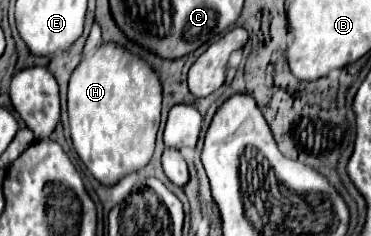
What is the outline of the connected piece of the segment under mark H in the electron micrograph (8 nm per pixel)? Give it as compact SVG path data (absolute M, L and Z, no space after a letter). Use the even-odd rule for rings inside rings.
M116 42L98 46L70 76L68 116L72 144L92 176L102 184L114 184L150 162L160 126L160 110L162 84L158 74L140 56L126 52Z

